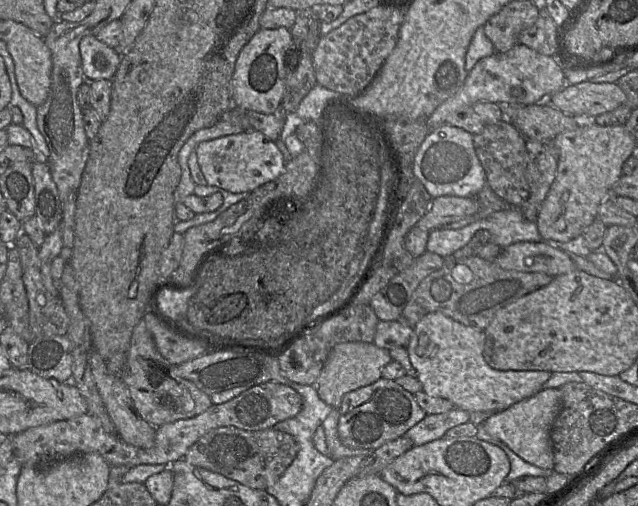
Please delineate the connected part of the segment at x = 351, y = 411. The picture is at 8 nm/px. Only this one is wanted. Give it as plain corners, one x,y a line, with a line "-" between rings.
381,377
374,383
346,393
339,407
338,436
343,445
375,450
395,440
420,422
427,414
414,396
394,380

